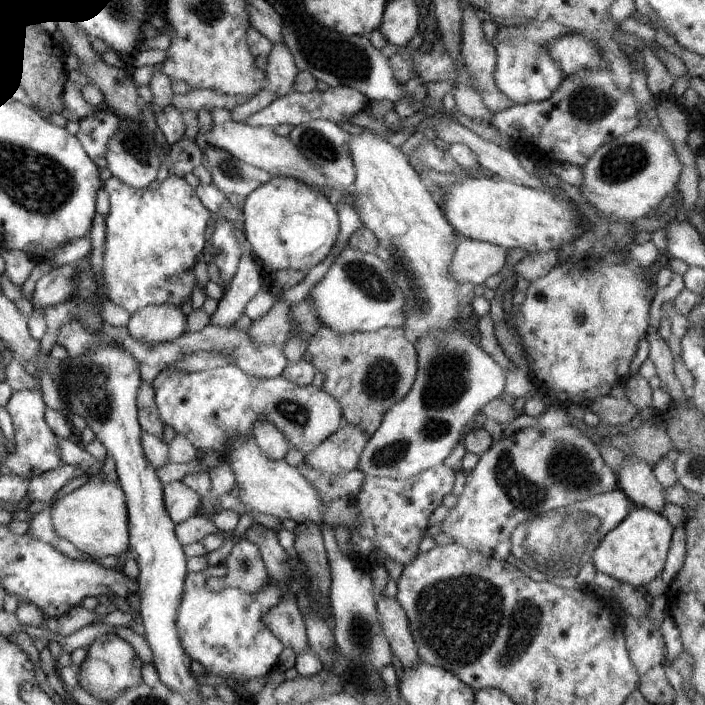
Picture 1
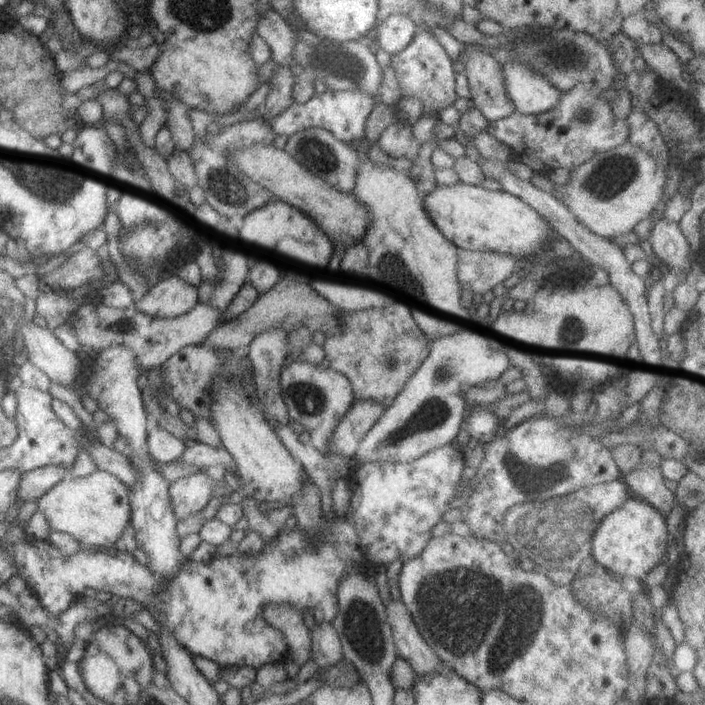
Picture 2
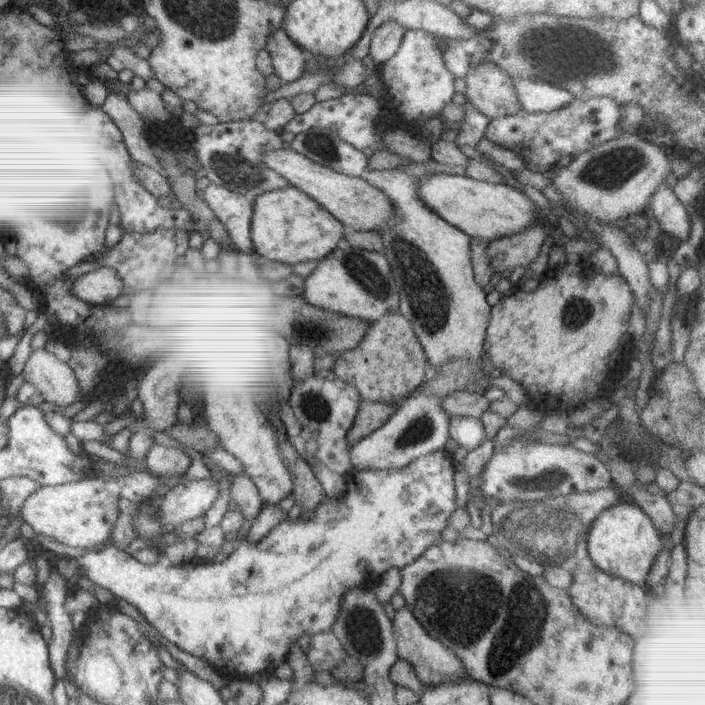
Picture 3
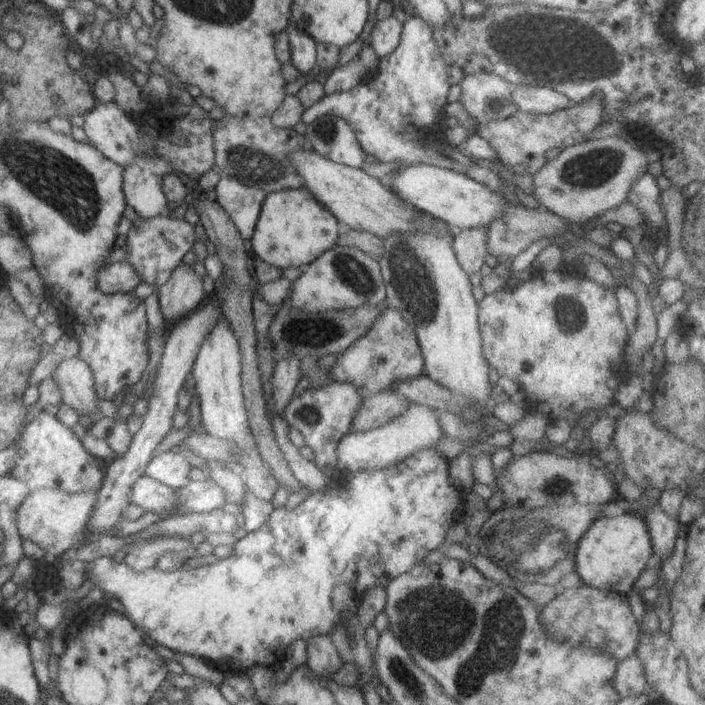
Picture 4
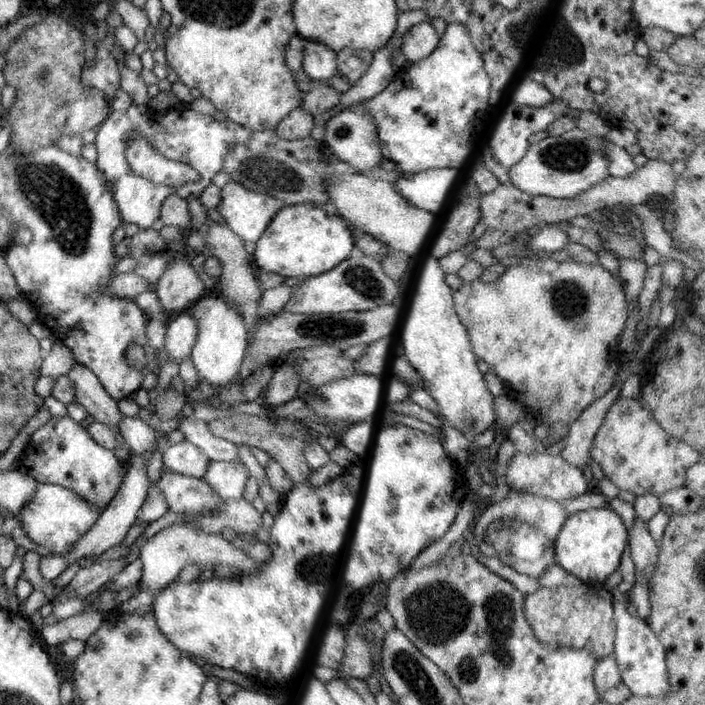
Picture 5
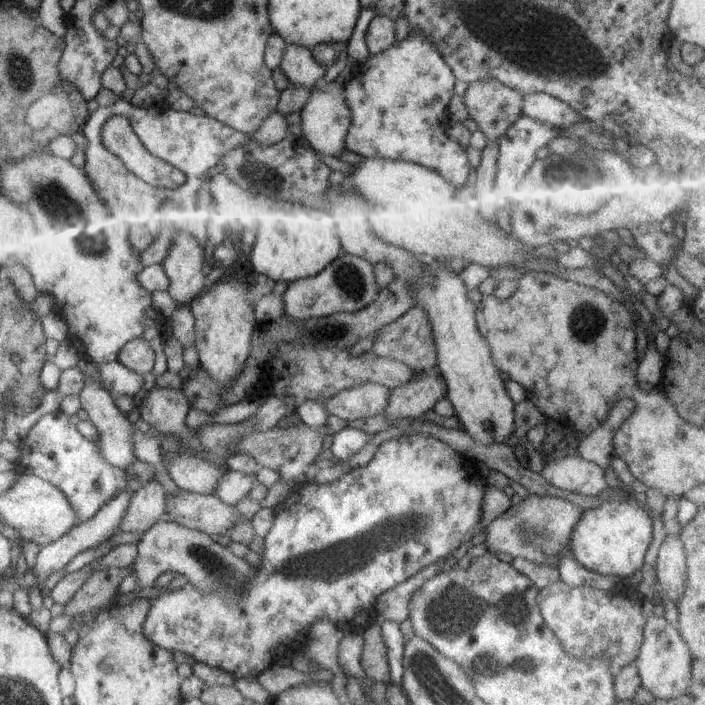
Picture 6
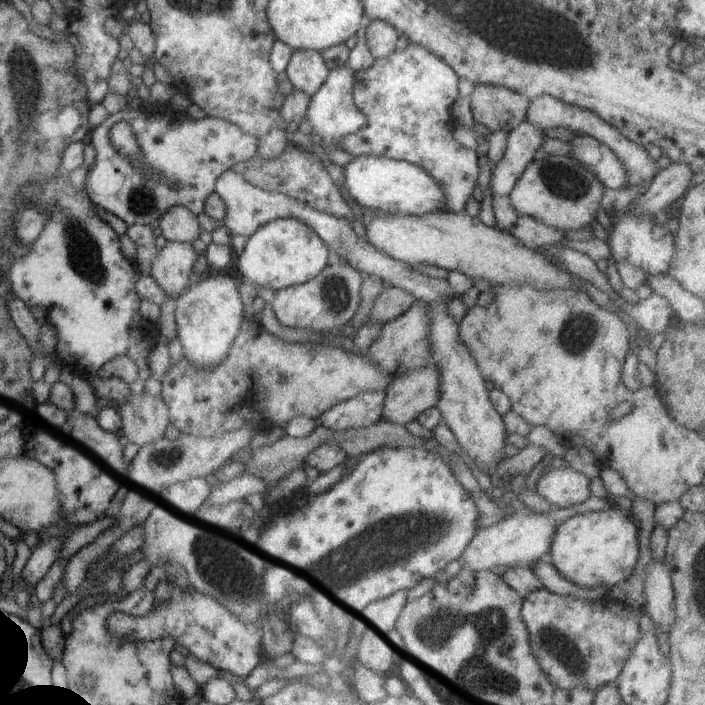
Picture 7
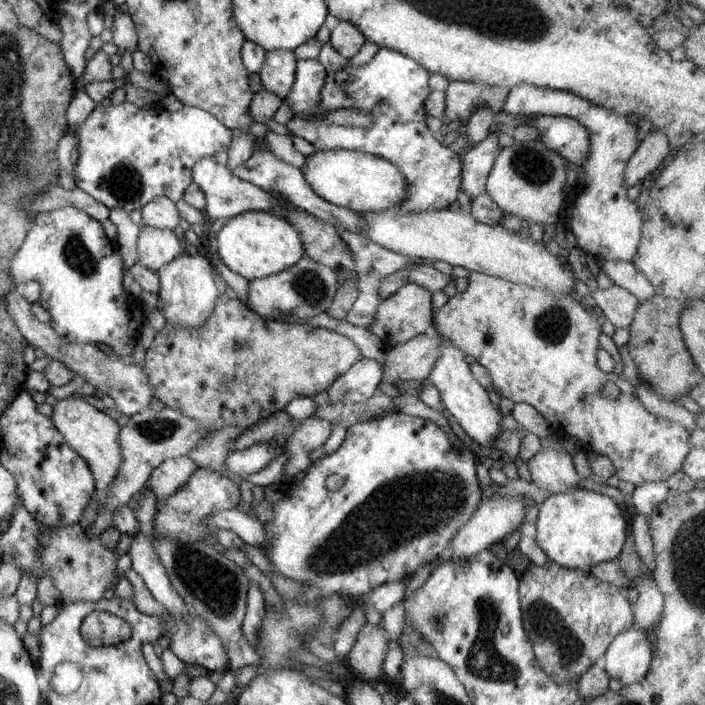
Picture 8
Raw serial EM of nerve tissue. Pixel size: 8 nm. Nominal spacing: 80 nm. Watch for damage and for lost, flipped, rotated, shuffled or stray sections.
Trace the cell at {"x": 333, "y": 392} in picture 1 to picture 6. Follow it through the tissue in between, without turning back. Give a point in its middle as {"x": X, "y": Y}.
{"x": 409, "y": 340}

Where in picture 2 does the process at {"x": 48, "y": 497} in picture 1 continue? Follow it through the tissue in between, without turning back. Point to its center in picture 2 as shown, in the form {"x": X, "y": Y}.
{"x": 34, "y": 484}

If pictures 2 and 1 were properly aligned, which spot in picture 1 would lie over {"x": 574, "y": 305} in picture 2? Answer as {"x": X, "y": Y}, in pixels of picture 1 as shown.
{"x": 579, "y": 290}

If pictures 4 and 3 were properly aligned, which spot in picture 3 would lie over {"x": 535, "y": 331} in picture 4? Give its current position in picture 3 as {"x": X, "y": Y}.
{"x": 539, "y": 331}

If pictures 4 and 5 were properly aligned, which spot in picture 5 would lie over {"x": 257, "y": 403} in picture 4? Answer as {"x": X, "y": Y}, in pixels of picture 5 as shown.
{"x": 262, "y": 386}

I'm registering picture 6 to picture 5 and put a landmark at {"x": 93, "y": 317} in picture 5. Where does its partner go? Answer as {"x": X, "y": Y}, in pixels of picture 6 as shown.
{"x": 101, "y": 312}

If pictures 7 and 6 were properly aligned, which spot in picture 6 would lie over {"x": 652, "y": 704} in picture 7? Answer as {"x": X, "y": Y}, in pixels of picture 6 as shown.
{"x": 667, "y": 690}

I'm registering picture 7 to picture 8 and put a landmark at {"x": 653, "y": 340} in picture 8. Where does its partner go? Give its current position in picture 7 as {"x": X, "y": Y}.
{"x": 684, "y": 351}

